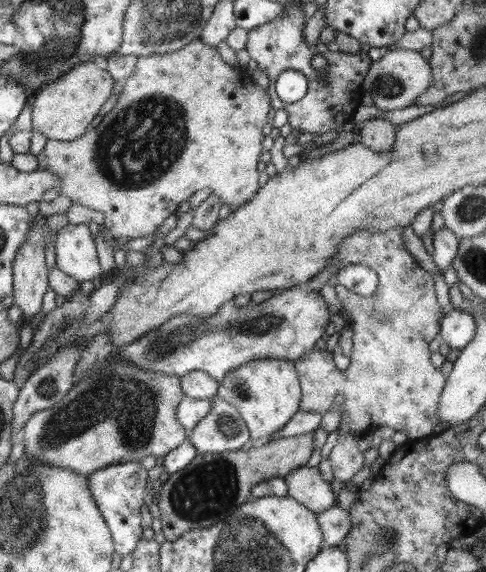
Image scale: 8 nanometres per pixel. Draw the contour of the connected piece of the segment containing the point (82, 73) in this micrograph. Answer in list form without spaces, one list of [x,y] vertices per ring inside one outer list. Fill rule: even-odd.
[[[95,61],[79,63],[64,75],[40,89],[31,99],[34,106],[31,114],[32,130],[42,133],[47,139],[71,142],[89,130],[92,119],[99,115],[101,107],[112,94],[114,78],[103,65]]]

